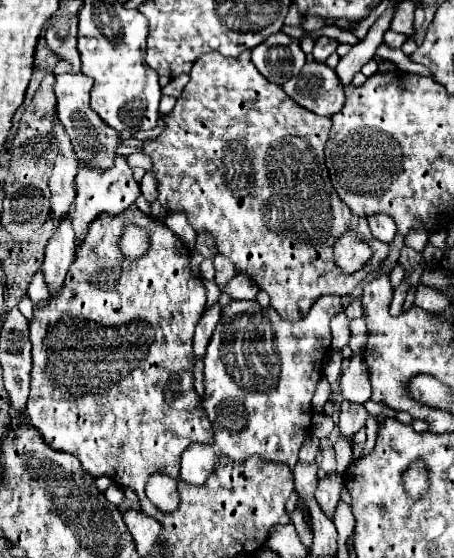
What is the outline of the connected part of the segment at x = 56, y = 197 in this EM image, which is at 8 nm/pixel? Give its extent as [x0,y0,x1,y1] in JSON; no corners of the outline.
[50,119,78,221]

